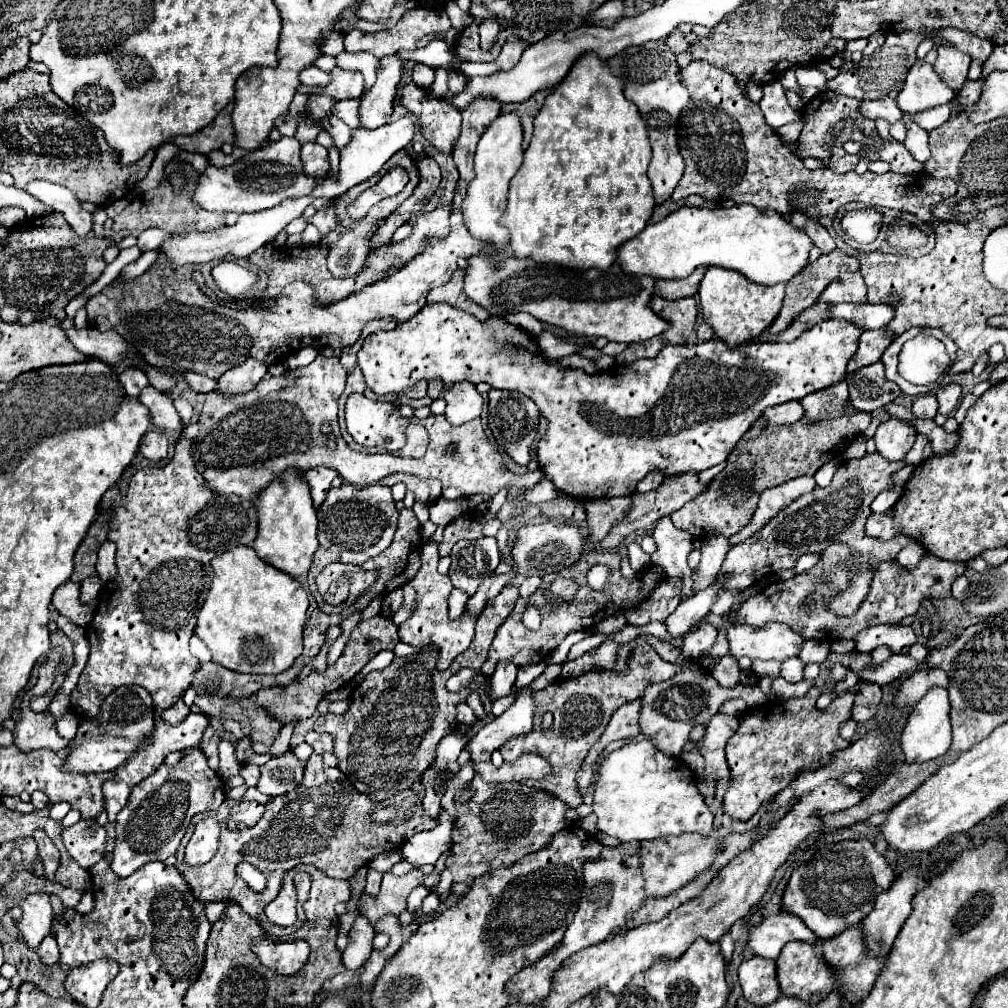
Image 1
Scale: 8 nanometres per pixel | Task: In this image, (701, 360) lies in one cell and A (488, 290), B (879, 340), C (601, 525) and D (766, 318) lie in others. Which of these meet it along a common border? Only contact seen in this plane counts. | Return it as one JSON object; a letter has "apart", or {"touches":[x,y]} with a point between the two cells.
{"A":{"touches":[496,316]},"B":{"touches":[854,353]},"C":{"touches":[608,497]},"D":{"touches":[733,346]}}

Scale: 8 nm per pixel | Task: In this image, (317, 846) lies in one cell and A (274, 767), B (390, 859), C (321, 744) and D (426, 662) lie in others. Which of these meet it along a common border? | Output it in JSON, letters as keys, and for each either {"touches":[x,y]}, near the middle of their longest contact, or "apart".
{"A":{"touches":[288,791]},"B":{"touches":[381,854]},"C":{"touches":[323,760]},"D":{"touches":[364,793]}}

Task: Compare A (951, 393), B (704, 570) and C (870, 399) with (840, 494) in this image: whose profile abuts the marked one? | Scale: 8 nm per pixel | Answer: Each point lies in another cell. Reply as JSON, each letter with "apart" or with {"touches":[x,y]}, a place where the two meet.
{"A":"apart","B":{"touches":[725,558]},"C":"apart"}

